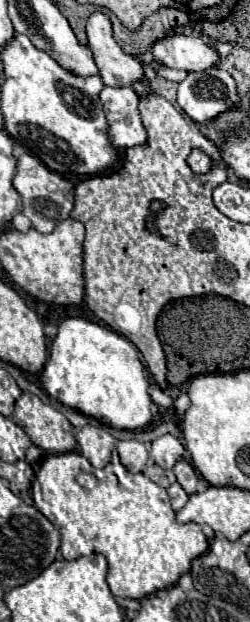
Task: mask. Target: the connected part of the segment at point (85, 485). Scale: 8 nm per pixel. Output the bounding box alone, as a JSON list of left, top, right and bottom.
[32,452,208,600]

